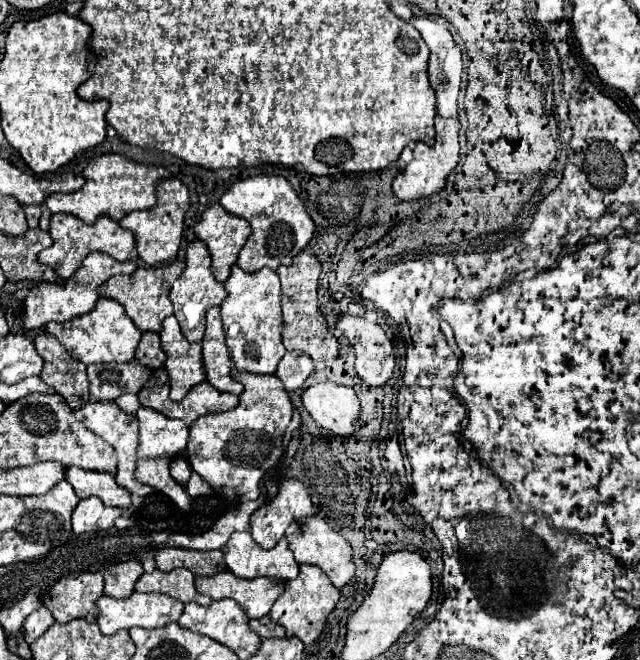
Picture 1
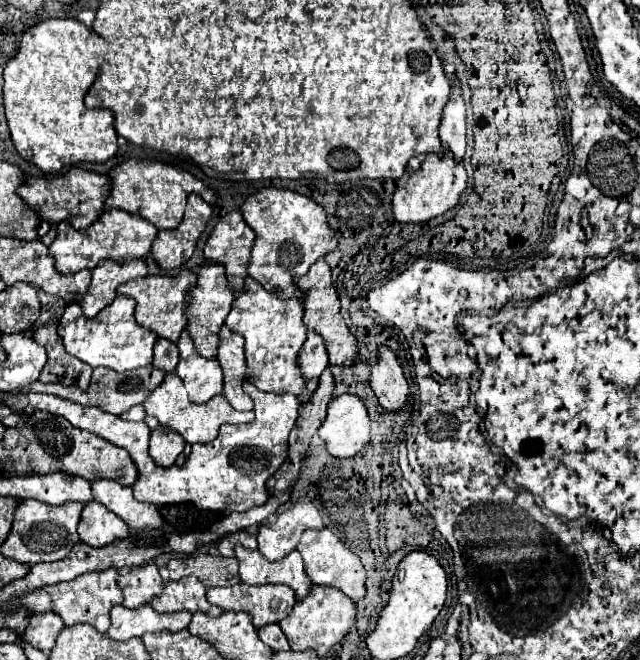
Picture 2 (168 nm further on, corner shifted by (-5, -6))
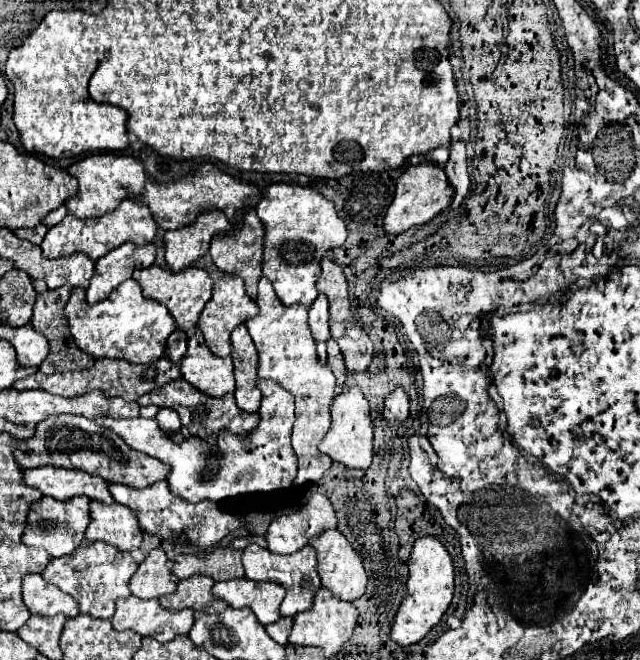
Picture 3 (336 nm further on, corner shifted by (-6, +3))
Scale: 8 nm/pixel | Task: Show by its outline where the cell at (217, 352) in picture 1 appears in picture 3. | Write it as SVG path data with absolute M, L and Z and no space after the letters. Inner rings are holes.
M239 325L231 333L233 367L235 367L235 399L239 409L257 411L261 403L261 391L257 389L257 349L249 337L245 325Z

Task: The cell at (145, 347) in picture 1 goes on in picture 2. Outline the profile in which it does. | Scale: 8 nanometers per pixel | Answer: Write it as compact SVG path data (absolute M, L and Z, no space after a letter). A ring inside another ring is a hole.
M160 338L154 346L154 362L152 366L164 370L164 372L174 372L178 364L178 350L176 350L176 344L170 342L170 340L164 340Z

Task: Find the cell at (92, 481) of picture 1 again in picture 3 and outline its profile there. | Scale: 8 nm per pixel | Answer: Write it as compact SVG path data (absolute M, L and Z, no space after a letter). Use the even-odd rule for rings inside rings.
M157 481L155 485L149 485L145 489L135 489L121 483L109 483L109 491L117 503L127 505L137 515L141 529L159 535L161 539L175 539L179 533L185 533L189 543L201 549L209 549L211 545L221 541L227 533L243 525L235 515L223 513L213 501L201 501L197 505L191 505L187 501L181 501L179 497L173 497L173 493L169 493L167 481Z

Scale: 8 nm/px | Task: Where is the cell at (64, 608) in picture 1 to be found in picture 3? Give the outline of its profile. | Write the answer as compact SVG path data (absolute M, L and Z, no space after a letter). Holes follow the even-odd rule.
M95 541L89 545L77 547L69 557L51 559L51 563L43 571L43 579L57 585L63 593L71 595L77 603L89 601L89 615L99 619L111 619L115 613L115 601L119 597L129 597L129 579L137 571L137 563L131 553L121 551L117 547L105 545L103 541Z

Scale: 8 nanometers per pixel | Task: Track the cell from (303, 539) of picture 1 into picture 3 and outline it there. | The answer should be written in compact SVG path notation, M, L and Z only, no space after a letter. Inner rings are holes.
M327 529L327 531L319 533L317 537L313 537L309 541L309 545L317 553L317 573L319 573L325 589L333 591L333 595L337 595L343 601L355 601L365 593L369 575L363 567L363 559L337 529Z

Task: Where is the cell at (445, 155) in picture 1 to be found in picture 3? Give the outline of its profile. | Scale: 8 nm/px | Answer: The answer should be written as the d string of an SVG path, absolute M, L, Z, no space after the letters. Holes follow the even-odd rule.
M423 159L417 165L411 165L403 171L403 175L397 179L397 189L395 189L395 197L391 207L387 209L385 215L385 231L387 233L403 233L415 225L423 225L429 219L433 219L435 215L439 215L443 209L447 209L453 201L455 189L449 183L445 169L437 167L435 163Z

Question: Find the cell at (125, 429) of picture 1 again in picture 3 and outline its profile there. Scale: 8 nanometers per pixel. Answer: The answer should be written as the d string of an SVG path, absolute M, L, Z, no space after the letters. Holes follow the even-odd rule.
M259 379L257 387L263 393L263 401L259 407L261 421L249 433L249 443L245 443L239 435L221 431L217 437L217 451L201 437L189 437L181 445L173 443L169 437L161 433L155 419L143 419L143 417L113 419L113 417L101 415L95 419L95 423L115 431L119 437L127 441L129 447L169 465L171 467L167 473L169 489L173 495L181 497L187 503L199 503L199 501L217 503L221 499L247 495L247 493L271 493L277 489L291 487L293 477L297 473L297 457L291 447L291 429L295 423L295 413L293 413L295 401L293 401L293 393L289 393L275 381ZM211 457L217 459L217 465L219 465L217 473L211 471L211 463L209 463Z

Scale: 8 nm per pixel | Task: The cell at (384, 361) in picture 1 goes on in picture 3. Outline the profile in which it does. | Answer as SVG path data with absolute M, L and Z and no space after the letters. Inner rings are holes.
M395 387L387 397L385 397L385 409L383 417L387 421L405 421L409 415L409 397L403 391L403 387Z

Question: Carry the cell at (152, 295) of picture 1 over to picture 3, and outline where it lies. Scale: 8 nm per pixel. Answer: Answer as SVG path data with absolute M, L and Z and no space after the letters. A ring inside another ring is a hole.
M151 265L151 269L133 271L133 279L141 285L143 295L147 299L155 299L169 309L169 313L173 315L173 319L177 323L177 329L181 329L181 331L189 331L195 327L199 313L203 311L205 303L211 299L211 291L213 291L213 283L211 283L207 271L197 269L197 267L189 267L189 269L175 273L171 269L161 269L157 265Z

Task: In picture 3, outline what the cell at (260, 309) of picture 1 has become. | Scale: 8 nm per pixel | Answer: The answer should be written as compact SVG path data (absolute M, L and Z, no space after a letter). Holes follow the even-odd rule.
M267 277L259 279L259 293L255 299L259 313L245 321L251 339L259 353L257 375L261 379L273 379L295 395L295 425L293 425L293 449L299 459L299 469L293 485L315 483L331 467L329 455L319 451L319 441L329 429L329 405L335 397L335 377L327 365L319 365L315 353L315 341L307 325L305 305L283 305Z

